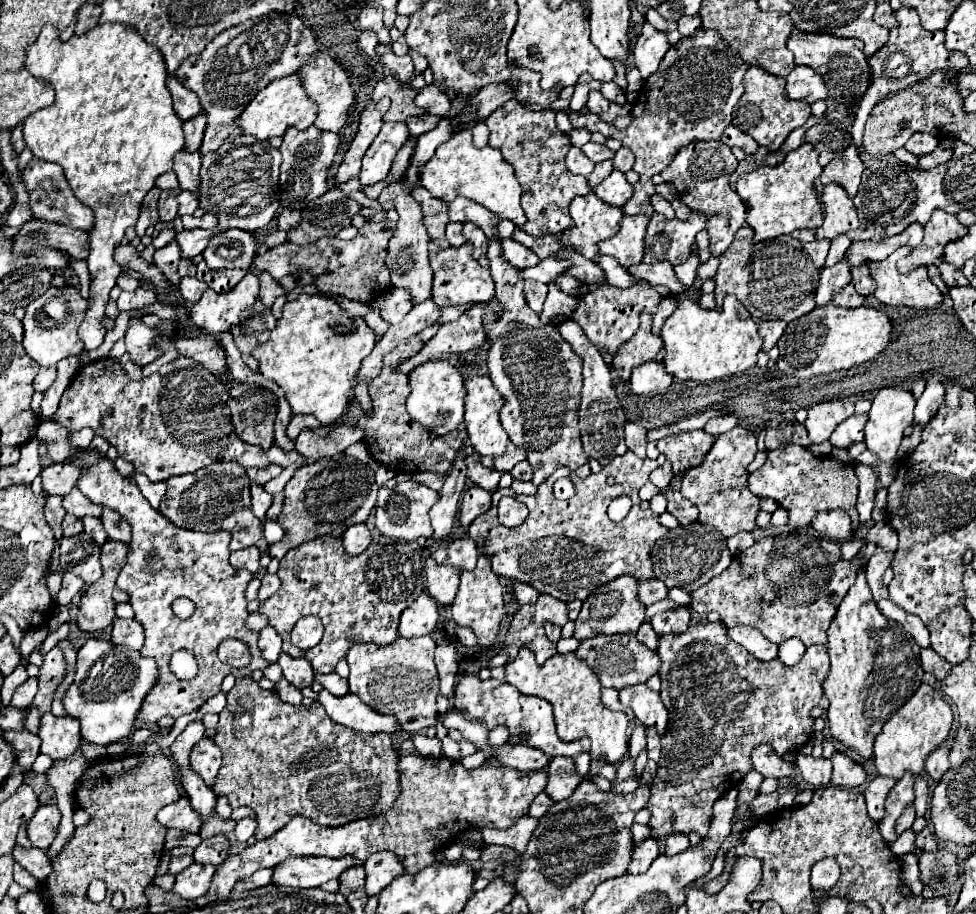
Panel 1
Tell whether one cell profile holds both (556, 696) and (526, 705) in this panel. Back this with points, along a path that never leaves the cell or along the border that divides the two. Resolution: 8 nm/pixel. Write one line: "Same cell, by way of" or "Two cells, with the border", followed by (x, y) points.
Two cells, with the border (506, 681), (511, 686), (517, 688), (521, 694), (538, 696), (551, 704), (557, 736), (563, 742), (574, 742), (583, 738), (590, 740)

